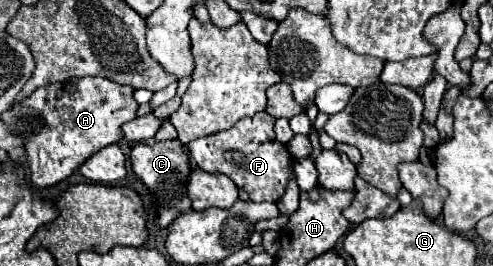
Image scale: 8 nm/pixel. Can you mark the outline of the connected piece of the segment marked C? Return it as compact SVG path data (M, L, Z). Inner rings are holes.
M179 140L171 142L151 142L137 144L131 150L133 172L145 182L145 186L155 194L155 204L159 212L159 226L171 226L171 222L191 210L191 200L187 196L187 176L191 172L191 162L183 152L183 144Z

